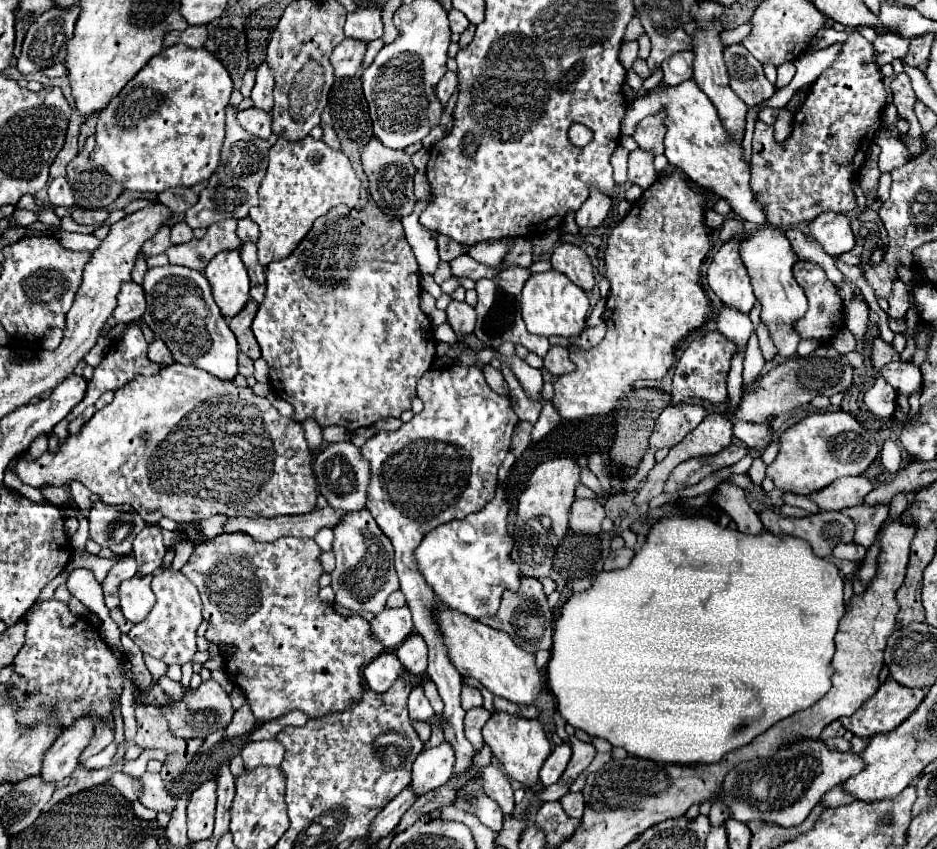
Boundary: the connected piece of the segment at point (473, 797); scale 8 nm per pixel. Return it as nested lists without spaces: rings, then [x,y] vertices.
[[[475,777],[473,781],[469,781],[465,787],[461,787],[459,791],[465,791],[463,797],[457,797],[453,799],[453,807],[457,809],[463,809],[471,815],[475,815],[483,825],[487,825],[489,829],[493,831],[499,831],[503,827],[503,813],[501,813],[501,807],[489,799],[485,795],[485,789],[483,789],[483,779],[481,777]]]

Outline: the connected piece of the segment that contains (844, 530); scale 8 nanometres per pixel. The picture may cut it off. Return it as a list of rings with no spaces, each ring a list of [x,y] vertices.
[[[763,511],[761,521],[771,531],[781,529],[785,535],[805,539],[817,557],[829,557],[837,543],[851,543],[855,523],[841,513],[815,513],[801,519],[775,517],[773,511]]]

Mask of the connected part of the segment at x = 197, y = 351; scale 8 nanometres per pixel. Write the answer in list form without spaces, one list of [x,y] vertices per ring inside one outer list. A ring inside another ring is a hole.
[[[177,265],[153,267],[145,275],[143,289],[147,297],[143,321],[161,341],[165,341],[177,363],[197,365],[219,379],[233,379],[237,375],[237,337],[229,329],[227,317],[221,315],[211,285],[201,271]]]

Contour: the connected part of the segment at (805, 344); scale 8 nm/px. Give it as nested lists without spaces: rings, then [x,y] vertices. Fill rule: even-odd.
[[[801,340],[797,348],[797,355],[799,355],[800,357],[809,356],[823,344],[824,342],[816,340]]]

